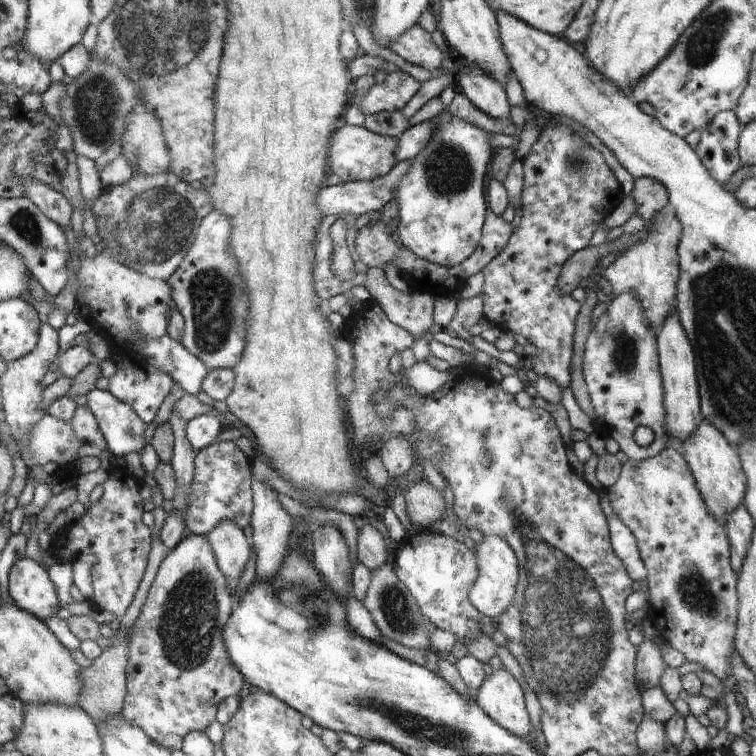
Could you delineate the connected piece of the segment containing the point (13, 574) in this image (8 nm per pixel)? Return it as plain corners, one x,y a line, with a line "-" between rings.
26,556
20,558
9,574
10,598
24,610
43,621
63,613
63,604
49,569

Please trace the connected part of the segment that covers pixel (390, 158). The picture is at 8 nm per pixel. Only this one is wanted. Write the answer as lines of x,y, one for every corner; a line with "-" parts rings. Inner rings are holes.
364,124
342,125
342,128
333,132
331,144
329,145
329,163
332,174
340,176
342,182
367,181
388,175
398,164
397,149
398,138
379,135
367,129

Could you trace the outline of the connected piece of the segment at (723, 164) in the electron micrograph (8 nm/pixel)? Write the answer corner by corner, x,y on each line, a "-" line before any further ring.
722,111
704,129
695,149
709,175
723,186
729,186
729,178
742,166
739,159
741,130
735,111

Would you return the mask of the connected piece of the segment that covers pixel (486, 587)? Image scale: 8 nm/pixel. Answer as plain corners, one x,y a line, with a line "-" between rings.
496,535
484,536
484,542
476,544
479,578
475,581
474,588
470,592
471,603
474,604
483,616
497,617
509,610
515,602
518,587
520,585
521,563
517,553
506,544
505,540

